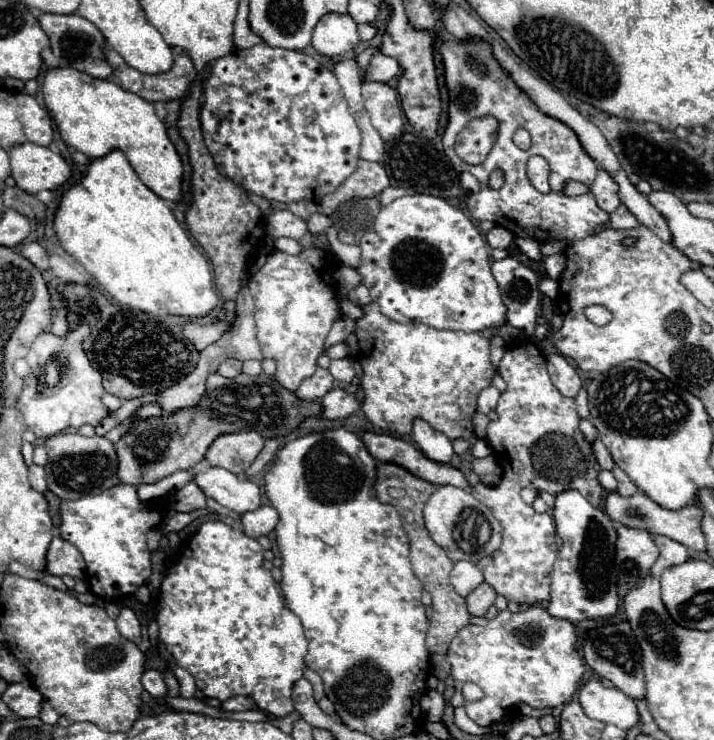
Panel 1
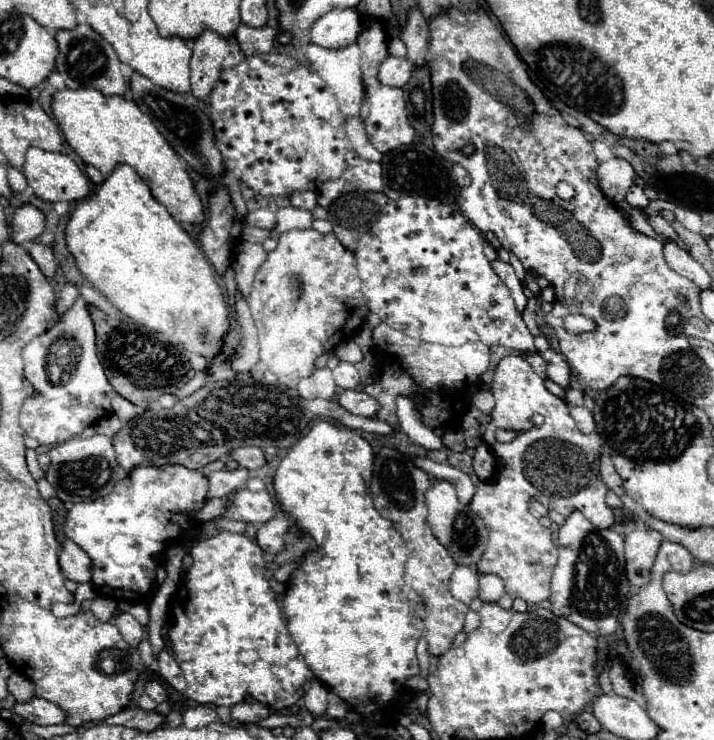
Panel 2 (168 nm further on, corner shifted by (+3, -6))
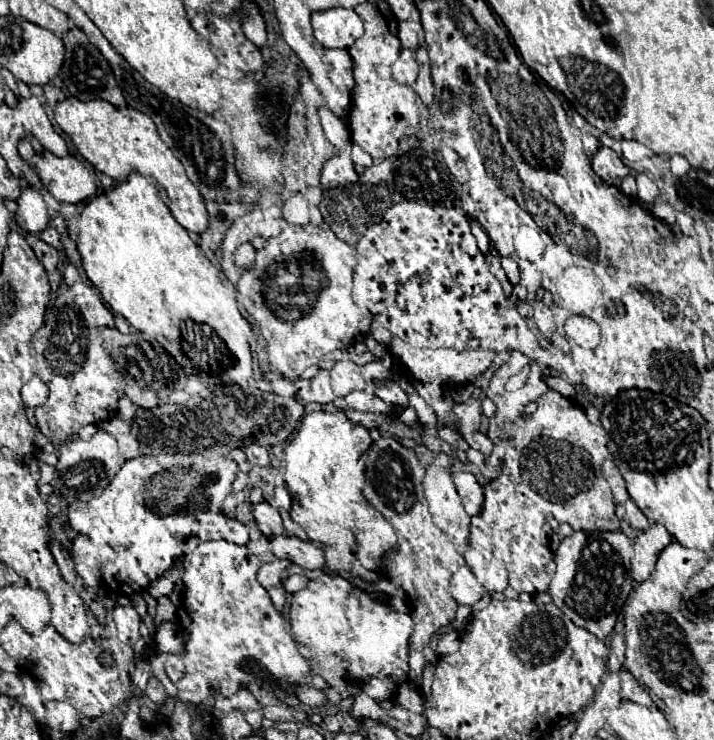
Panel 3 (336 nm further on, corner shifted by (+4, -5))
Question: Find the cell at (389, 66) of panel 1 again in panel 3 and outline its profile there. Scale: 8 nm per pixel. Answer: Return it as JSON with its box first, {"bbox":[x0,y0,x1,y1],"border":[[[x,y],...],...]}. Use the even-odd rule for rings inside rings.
{"bbox":[391,49,417,85],"border":[[[403,49],[399,53],[399,59],[393,63],[391,73],[395,77],[395,81],[401,81],[401,85],[413,85],[415,77],[417,77],[417,63],[415,63],[415,55],[411,49]]]}

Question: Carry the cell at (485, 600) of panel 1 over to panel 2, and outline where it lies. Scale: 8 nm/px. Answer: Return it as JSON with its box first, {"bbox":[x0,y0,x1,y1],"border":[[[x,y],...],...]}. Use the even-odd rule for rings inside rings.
{"bbox":[480,574,504,602],"border":[[[480,574],[480,600],[498,602],[504,594],[504,582],[496,574]]]}

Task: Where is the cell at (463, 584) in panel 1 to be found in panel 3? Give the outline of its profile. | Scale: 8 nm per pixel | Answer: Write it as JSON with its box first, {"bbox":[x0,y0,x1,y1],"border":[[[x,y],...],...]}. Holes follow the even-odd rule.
{"bbox":[451,565,485,605],"border":[[[463,565],[451,579],[451,597],[457,601],[457,605],[473,605],[483,597],[485,589],[477,583],[477,579],[471,575],[469,567]]]}

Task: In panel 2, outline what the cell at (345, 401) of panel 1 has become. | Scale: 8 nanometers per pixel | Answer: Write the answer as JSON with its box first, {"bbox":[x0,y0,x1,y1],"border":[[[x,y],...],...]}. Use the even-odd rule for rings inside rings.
{"bbox":[340,390,380,416],"border":[[[344,390],[340,394],[340,406],[356,416],[376,416],[380,410],[378,400],[362,390]]]}

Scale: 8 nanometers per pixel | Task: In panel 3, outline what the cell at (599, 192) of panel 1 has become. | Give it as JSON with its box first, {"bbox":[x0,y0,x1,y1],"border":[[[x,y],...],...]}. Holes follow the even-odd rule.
{"bbox":[591,147,629,187],"border":[[[601,147],[597,155],[591,157],[591,167],[595,171],[595,175],[605,181],[605,183],[611,183],[615,187],[621,185],[623,177],[629,175],[629,169],[625,167],[625,163],[607,147]]]}

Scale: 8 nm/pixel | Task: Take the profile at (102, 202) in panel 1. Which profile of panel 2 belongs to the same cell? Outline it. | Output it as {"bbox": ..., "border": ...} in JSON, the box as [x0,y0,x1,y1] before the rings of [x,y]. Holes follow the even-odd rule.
{"bbox":[66,164,230,360],"border":[[[128,164],[116,166],[116,170],[96,186],[86,200],[76,204],[66,226],[66,246],[84,278],[122,314],[148,330],[166,334],[172,344],[180,344],[184,350],[200,354],[206,360],[220,354],[224,336],[230,330],[230,310],[220,286],[216,284],[216,272],[196,242],[152,196],[148,184]]]}

